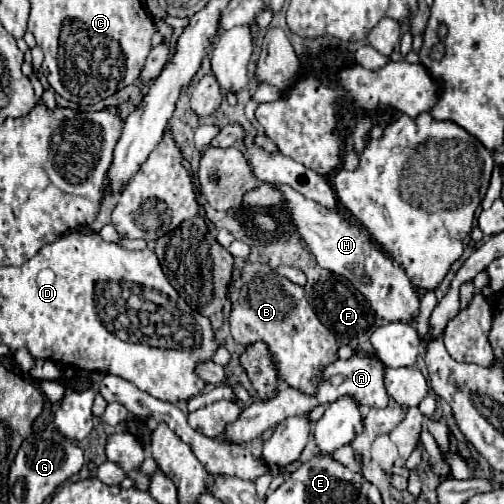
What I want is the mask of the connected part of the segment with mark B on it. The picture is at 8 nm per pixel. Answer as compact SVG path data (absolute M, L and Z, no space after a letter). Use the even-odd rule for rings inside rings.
M246 259L238 279L228 285L228 297L232 301L230 331L234 341L244 347L258 341L266 343L278 377L302 393L314 393L322 369L338 359L338 343L308 305L304 289L278 275L268 263Z

